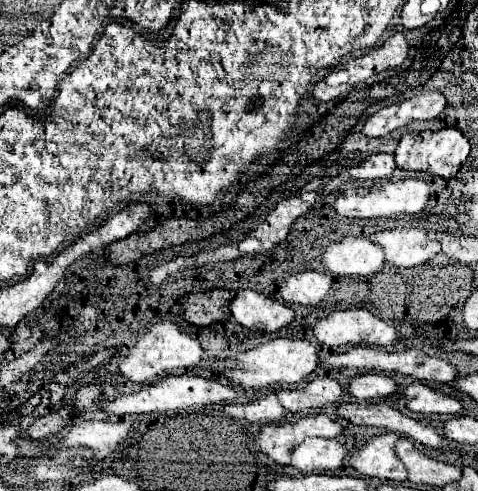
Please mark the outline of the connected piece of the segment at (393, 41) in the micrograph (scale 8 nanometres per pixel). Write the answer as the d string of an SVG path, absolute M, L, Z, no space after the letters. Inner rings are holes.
M394 33L394 35L388 37L388 41L380 49L374 51L374 55L384 57L384 67L386 69L388 67L398 67L398 65L402 65L402 61L408 55L408 43L406 43L402 33Z

